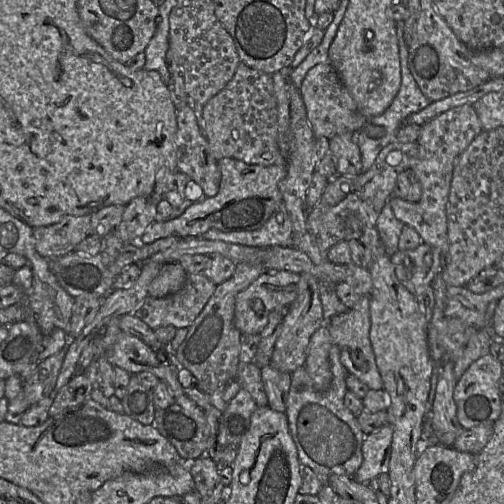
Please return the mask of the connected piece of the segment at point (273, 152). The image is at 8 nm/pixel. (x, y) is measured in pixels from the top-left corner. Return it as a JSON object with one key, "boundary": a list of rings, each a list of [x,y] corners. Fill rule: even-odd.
{"boundary":[[[243,62],[237,66],[233,78],[226,87],[212,97],[203,107],[206,140],[214,158],[234,158],[250,165],[280,165],[285,157],[280,152],[278,142],[278,109],[272,75],[255,70]]]}

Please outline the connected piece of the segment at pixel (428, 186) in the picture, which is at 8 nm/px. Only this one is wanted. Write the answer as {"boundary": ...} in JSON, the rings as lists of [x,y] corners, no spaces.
{"boundary":[[[472,105],[452,108],[422,125],[417,139],[421,150],[420,157],[411,168],[412,177],[421,185],[422,196],[415,203],[395,195],[388,201],[396,218],[404,225],[414,228],[422,242],[439,249],[444,259],[449,247],[446,206],[454,162],[482,131],[481,122]]]}

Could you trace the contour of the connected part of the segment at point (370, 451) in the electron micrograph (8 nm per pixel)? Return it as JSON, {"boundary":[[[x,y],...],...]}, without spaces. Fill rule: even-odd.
{"boundary":[[[386,425],[366,435],[362,444],[363,462],[354,475],[356,482],[368,482],[389,471],[393,428]]]}

